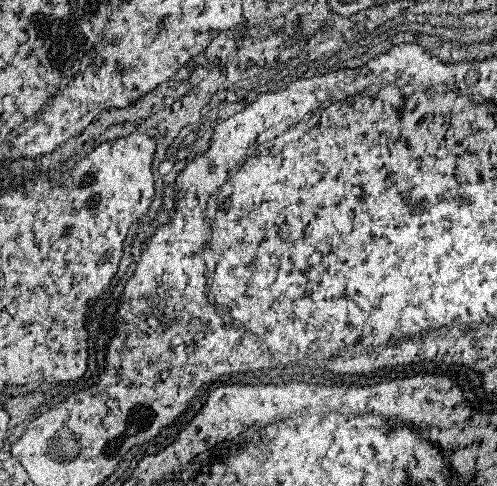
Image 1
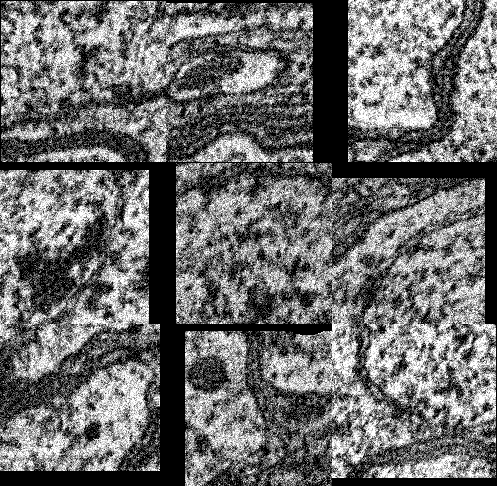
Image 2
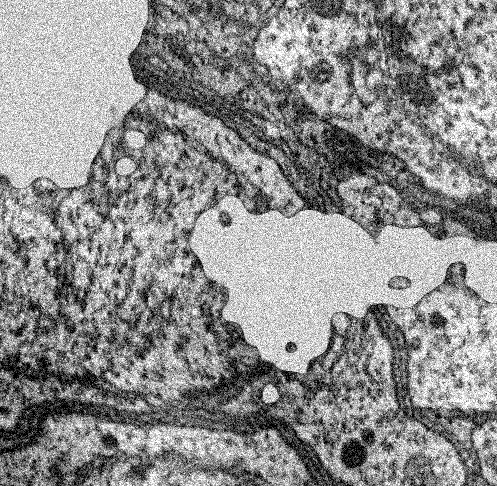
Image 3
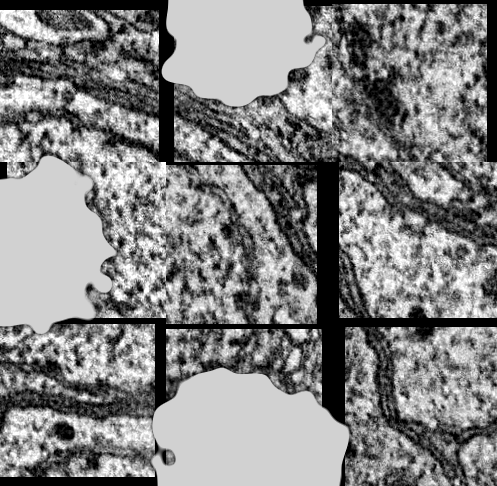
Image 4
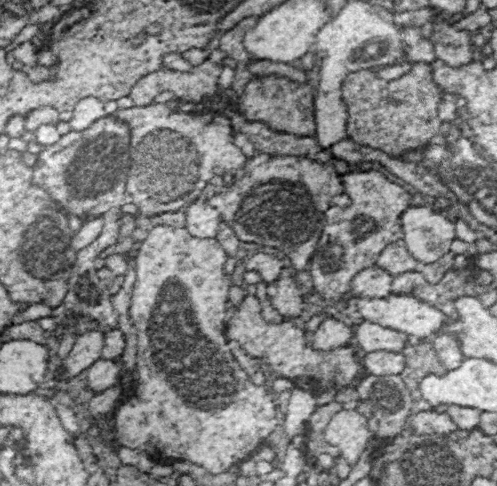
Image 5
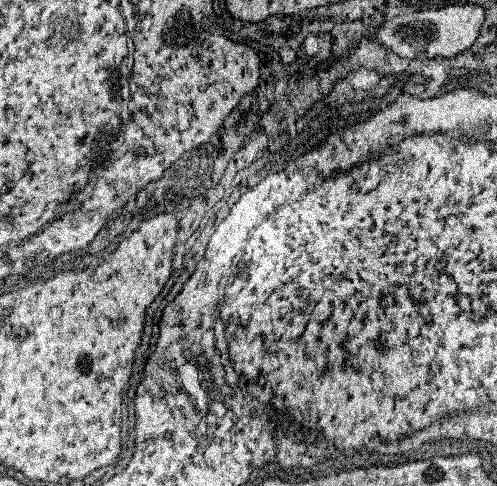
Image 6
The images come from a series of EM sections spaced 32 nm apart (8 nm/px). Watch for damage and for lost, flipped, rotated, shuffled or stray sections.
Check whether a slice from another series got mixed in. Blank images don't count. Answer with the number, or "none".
5

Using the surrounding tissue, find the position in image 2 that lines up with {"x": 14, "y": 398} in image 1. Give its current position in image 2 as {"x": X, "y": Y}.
{"x": 358, "y": 141}

